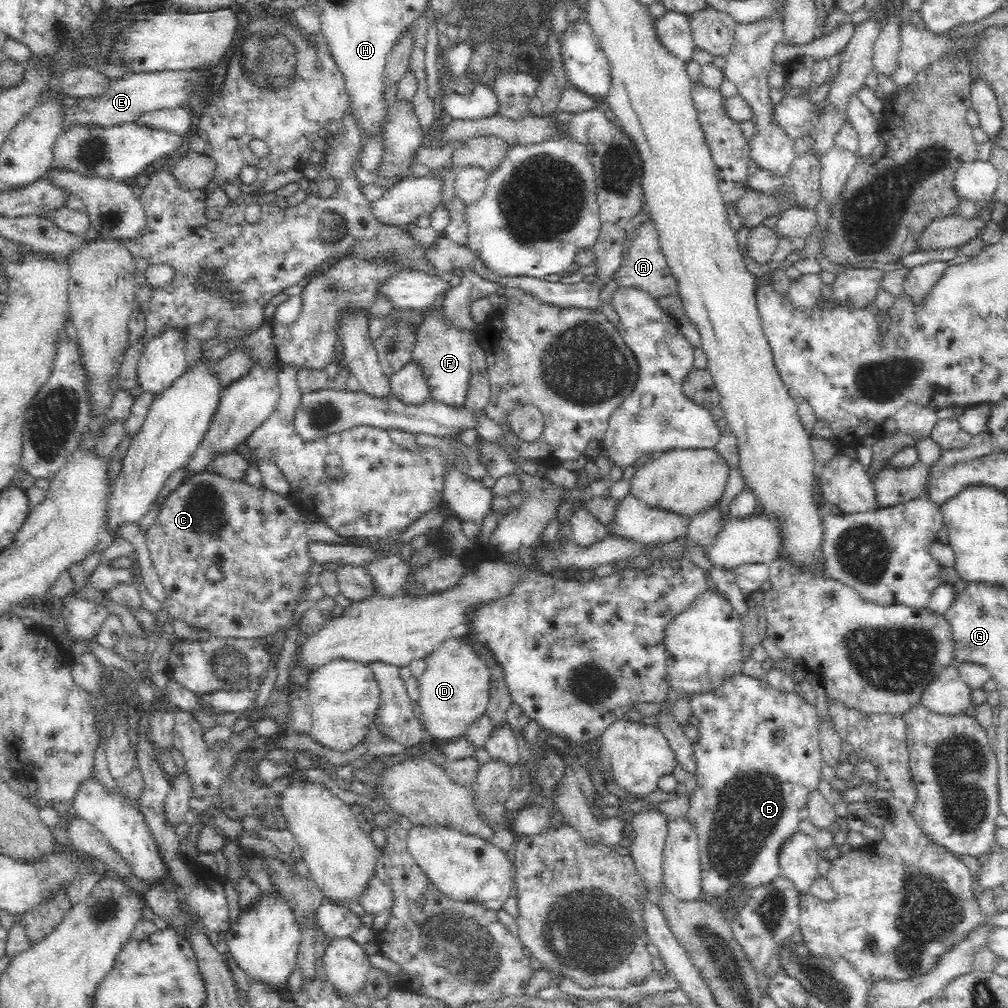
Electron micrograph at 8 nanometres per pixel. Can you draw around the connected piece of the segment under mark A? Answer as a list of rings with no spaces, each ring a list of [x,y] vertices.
[[[644,220],[636,226],[627,225],[620,268],[615,272],[613,280],[619,286],[637,288],[654,299],[658,299],[660,296],[670,296],[677,292],[676,279],[668,270],[667,260],[659,247],[657,230],[652,221]]]

